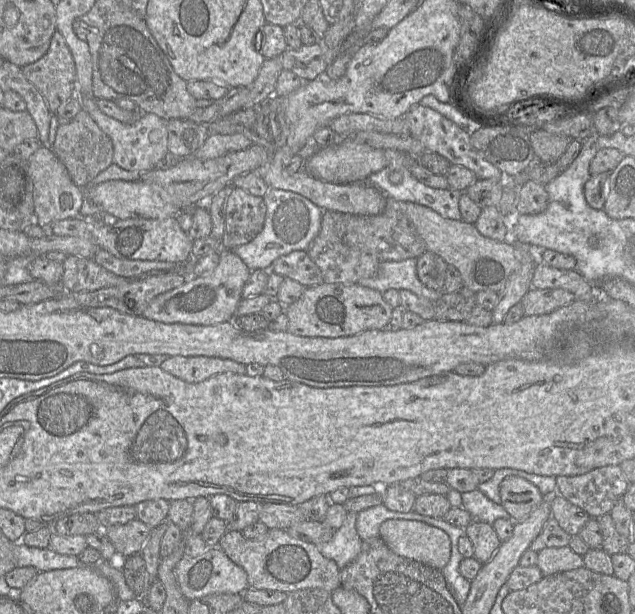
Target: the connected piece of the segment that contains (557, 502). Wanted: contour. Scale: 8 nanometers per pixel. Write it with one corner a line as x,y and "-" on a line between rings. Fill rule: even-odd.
558,494
549,500
551,518
555,519
562,530
570,536
578,535
591,518
583,509
571,504

